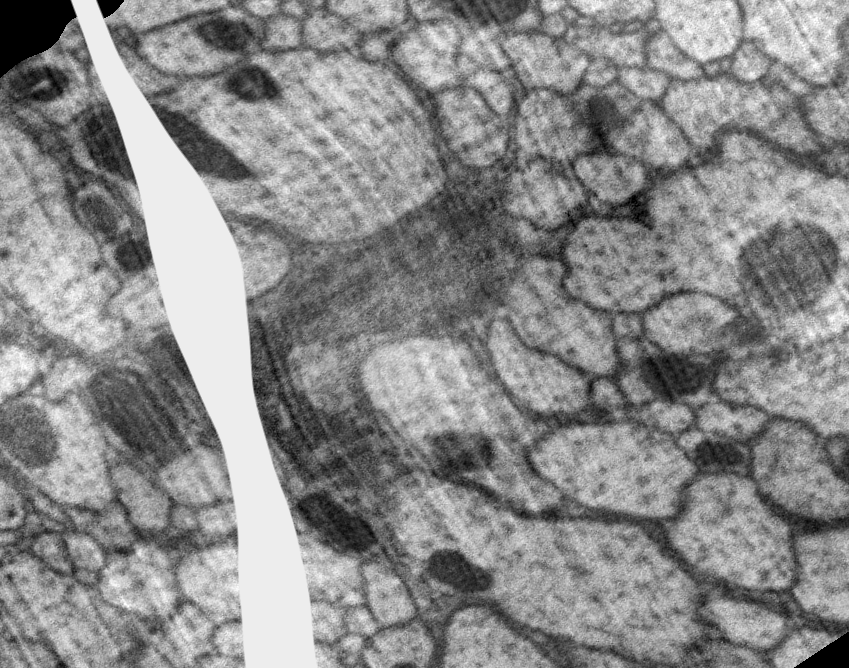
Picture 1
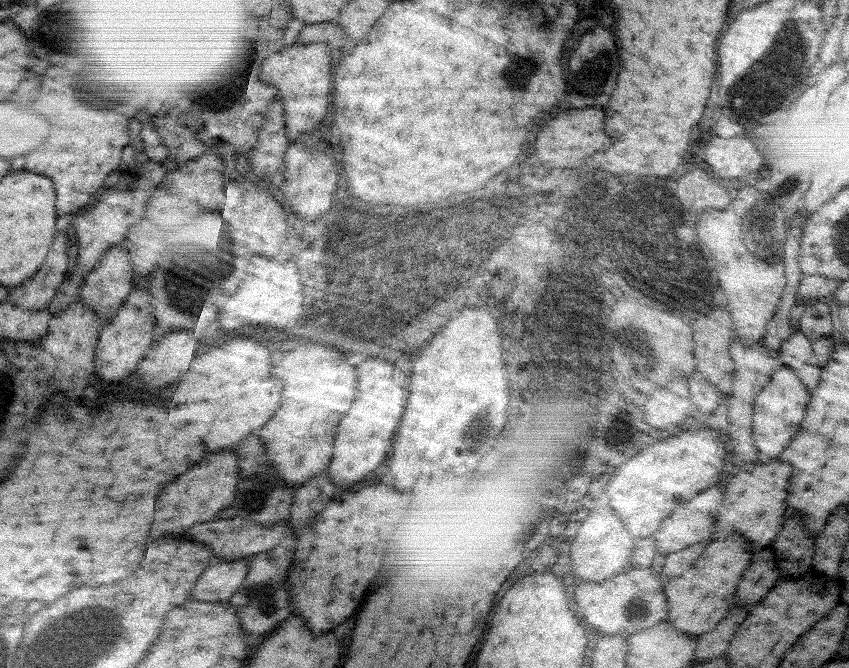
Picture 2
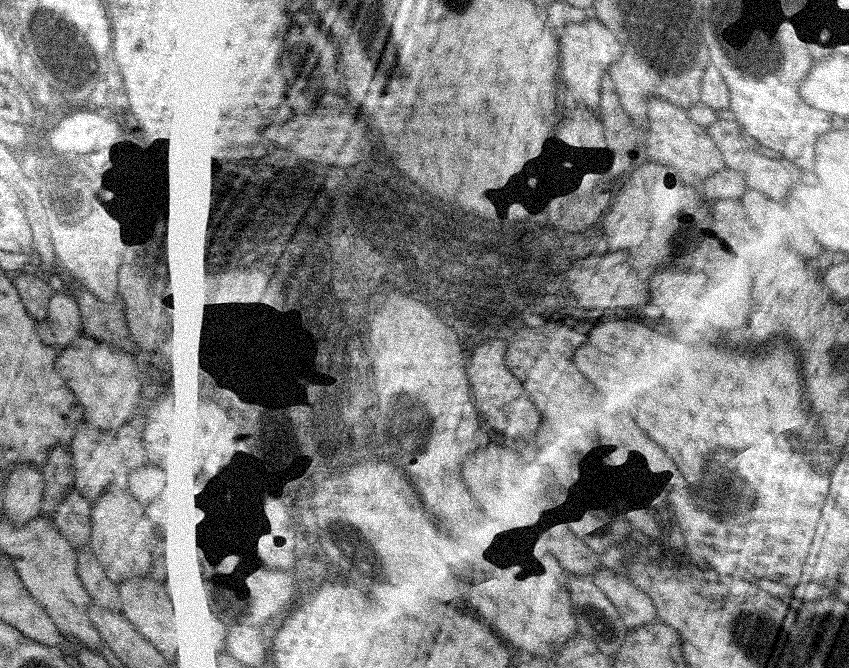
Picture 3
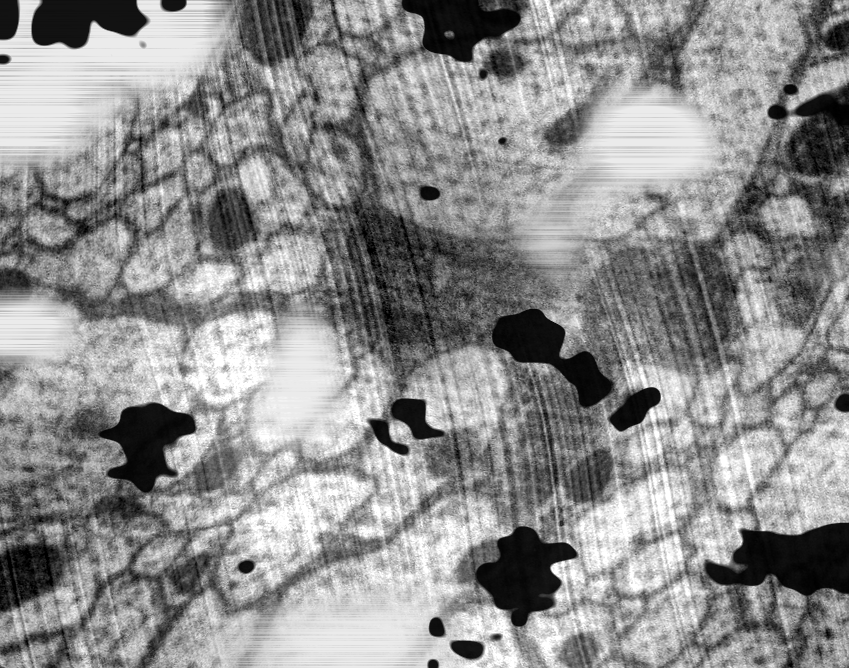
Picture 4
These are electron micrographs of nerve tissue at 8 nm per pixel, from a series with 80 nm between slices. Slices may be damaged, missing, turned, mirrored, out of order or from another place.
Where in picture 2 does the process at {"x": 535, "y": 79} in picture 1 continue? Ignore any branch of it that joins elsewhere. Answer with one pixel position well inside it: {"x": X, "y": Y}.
{"x": 198, "y": 186}

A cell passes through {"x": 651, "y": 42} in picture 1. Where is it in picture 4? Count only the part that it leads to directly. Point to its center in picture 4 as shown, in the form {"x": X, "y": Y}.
{"x": 127, "y": 176}

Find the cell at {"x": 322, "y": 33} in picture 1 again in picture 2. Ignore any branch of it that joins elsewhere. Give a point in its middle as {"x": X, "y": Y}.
{"x": 358, "y": 17}

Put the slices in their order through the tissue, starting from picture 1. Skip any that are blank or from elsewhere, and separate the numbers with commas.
1, 3, 4, 2

